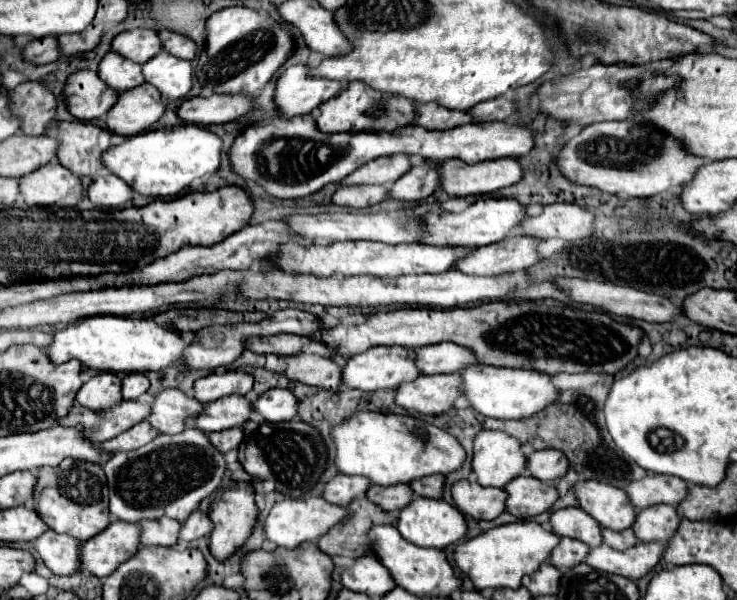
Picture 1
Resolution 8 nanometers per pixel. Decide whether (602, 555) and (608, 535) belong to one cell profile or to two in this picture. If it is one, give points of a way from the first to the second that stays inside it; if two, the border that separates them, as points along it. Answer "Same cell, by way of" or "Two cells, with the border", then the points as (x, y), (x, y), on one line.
Two cells, with the border (604, 543), (615, 550), (625, 551), (636, 546), (638, 542)

